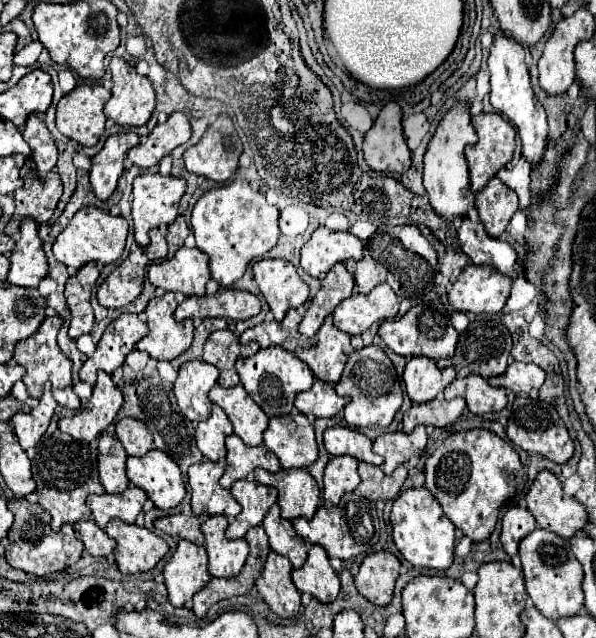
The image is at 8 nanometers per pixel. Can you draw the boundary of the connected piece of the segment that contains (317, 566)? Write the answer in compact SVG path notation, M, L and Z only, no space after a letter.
M310 546L304 566L292 570L292 582L300 592L308 592L320 602L332 602L340 592L338 574L330 566L324 548L318 546Z

